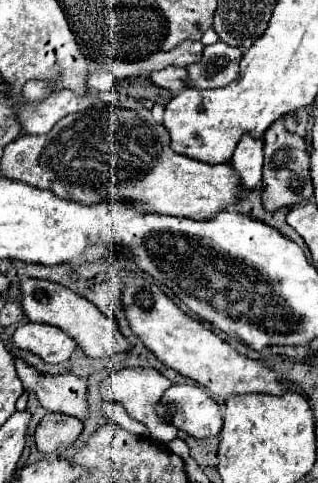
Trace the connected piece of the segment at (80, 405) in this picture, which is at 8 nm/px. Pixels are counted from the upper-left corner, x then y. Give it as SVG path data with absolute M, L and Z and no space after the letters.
M16 359L20 379L26 391L34 391L42 407L52 413L64 413L78 419L88 417L88 381L72 373L40 375L24 361Z

